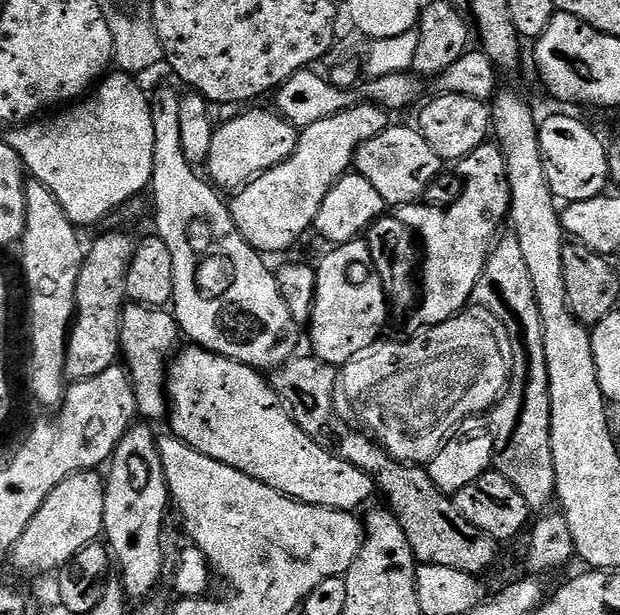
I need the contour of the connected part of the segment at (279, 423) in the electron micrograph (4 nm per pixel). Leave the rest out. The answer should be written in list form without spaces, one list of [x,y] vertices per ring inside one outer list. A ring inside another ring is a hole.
[[[183,348],[171,360],[166,375],[169,432],[173,436],[179,437],[188,447],[200,451],[200,455],[208,455],[208,459],[216,459],[294,501],[354,513],[358,508],[361,510],[367,504],[365,501],[376,493],[375,483],[368,474],[352,467],[352,463],[338,456],[337,452],[330,450],[329,453],[321,449],[301,429],[303,426],[283,408],[274,394],[273,384],[267,378],[265,381],[262,378],[265,376],[259,370],[224,355],[210,353],[207,349],[186,348],[190,349]]]

